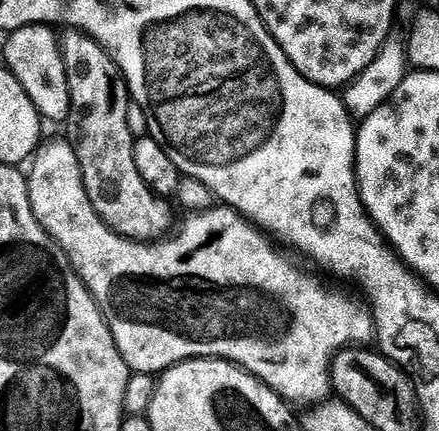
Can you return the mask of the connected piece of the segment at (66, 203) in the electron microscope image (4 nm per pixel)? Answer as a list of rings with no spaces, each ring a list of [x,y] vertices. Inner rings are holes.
[[[44,141],[39,149],[35,151],[30,159],[29,173],[27,174],[27,187],[29,188],[29,200],[33,204],[33,216],[49,232],[49,236],[67,254],[68,260],[75,267],[79,278],[85,284],[85,288],[93,296],[93,300],[99,305],[99,310],[103,314],[103,319],[109,324],[113,340],[121,352],[121,356],[127,362],[127,367],[137,374],[149,374],[158,376],[171,366],[176,366],[179,362],[188,362],[191,358],[218,358],[225,362],[233,362],[237,366],[243,367],[248,374],[265,383],[271,390],[274,390],[280,398],[288,403],[296,404],[300,402],[306,408],[315,408],[326,403],[332,397],[333,385],[331,383],[331,368],[335,357],[340,351],[348,348],[363,348],[367,342],[376,337],[375,316],[372,307],[366,301],[358,302],[351,294],[346,294],[343,290],[334,290],[331,286],[326,286],[315,274],[302,274],[295,267],[295,262],[291,258],[286,258],[279,250],[271,247],[272,239],[250,218],[244,218],[238,210],[232,210],[230,206],[215,204],[212,210],[203,210],[200,214],[191,214],[179,226],[179,235],[171,238],[168,242],[164,240],[152,240],[148,243],[140,242],[134,238],[122,238],[116,230],[112,230],[103,217],[93,208],[89,200],[89,192],[85,192],[85,184],[81,176],[81,164],[77,160],[77,152],[70,141],[47,142]]]

